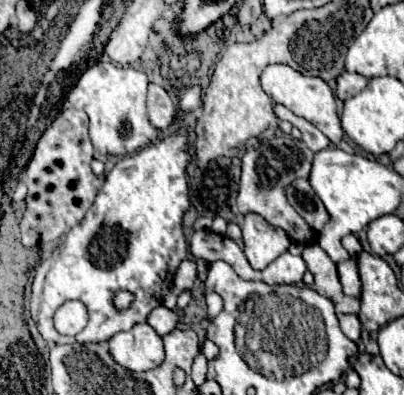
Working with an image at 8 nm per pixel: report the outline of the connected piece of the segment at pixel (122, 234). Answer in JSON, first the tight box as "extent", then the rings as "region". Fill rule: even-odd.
{"extent":[30,125,192,343],"region":[[[182,125],[174,133],[162,137],[156,145],[148,145],[132,155],[122,157],[114,165],[114,169],[106,175],[94,205],[84,215],[84,219],[70,229],[60,251],[56,253],[56,257],[52,257],[52,267],[48,259],[36,271],[36,277],[32,283],[30,307],[32,307],[32,319],[36,321],[38,331],[46,341],[52,341],[52,343],[108,341],[112,335],[120,331],[128,331],[136,323],[144,323],[150,311],[162,305],[162,291],[172,287],[174,273],[178,265],[188,257],[188,251],[190,251],[184,229],[182,229],[182,217],[190,209],[188,183],[186,183],[186,167],[190,165],[190,159],[192,157],[188,153],[188,127]],[[118,289],[128,289],[136,295],[132,307],[126,311],[118,311],[112,305],[112,295]],[[72,299],[78,299],[86,305],[90,319],[84,331],[78,333],[76,337],[62,337],[54,329],[52,317],[60,305]]]}

